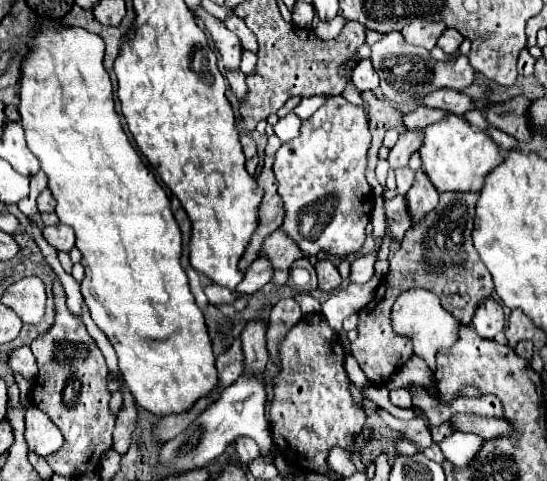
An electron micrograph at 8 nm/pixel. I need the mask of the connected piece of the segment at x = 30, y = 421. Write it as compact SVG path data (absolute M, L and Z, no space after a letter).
M29 407L25 413L25 441L29 451L37 453L39 457L47 457L63 445L63 435L59 427L51 423L47 413L39 411L37 407Z

